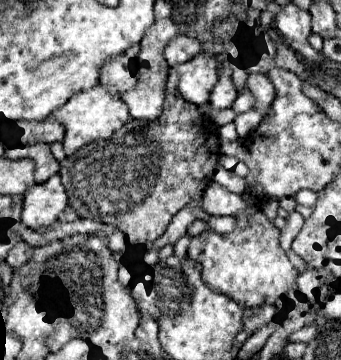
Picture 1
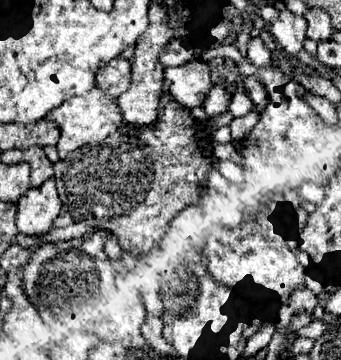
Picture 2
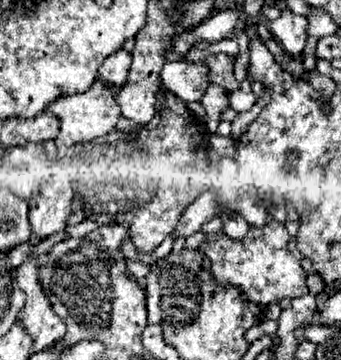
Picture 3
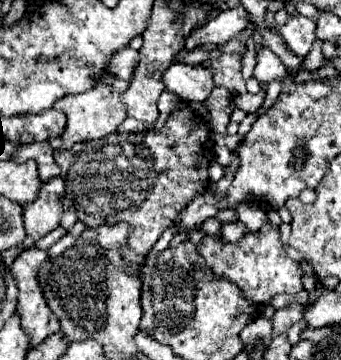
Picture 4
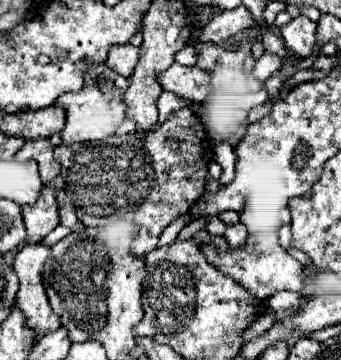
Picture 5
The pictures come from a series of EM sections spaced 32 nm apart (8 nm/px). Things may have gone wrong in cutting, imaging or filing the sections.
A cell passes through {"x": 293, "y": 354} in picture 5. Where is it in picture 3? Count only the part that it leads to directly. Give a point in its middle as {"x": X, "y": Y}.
{"x": 304, "y": 352}

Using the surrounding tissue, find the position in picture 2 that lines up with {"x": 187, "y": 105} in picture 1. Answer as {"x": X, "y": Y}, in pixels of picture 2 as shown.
{"x": 181, "y": 109}

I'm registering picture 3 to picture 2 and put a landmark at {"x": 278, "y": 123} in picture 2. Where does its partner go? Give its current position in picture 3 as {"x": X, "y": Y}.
{"x": 278, "y": 119}

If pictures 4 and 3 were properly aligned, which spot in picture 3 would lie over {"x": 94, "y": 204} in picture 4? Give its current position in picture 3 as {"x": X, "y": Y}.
{"x": 100, "y": 203}

